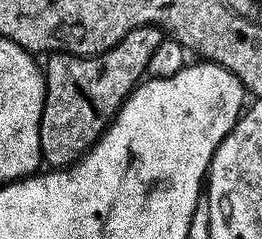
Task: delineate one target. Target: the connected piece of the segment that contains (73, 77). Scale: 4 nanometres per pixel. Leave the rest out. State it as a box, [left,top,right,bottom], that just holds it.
[41,29,167,170]

